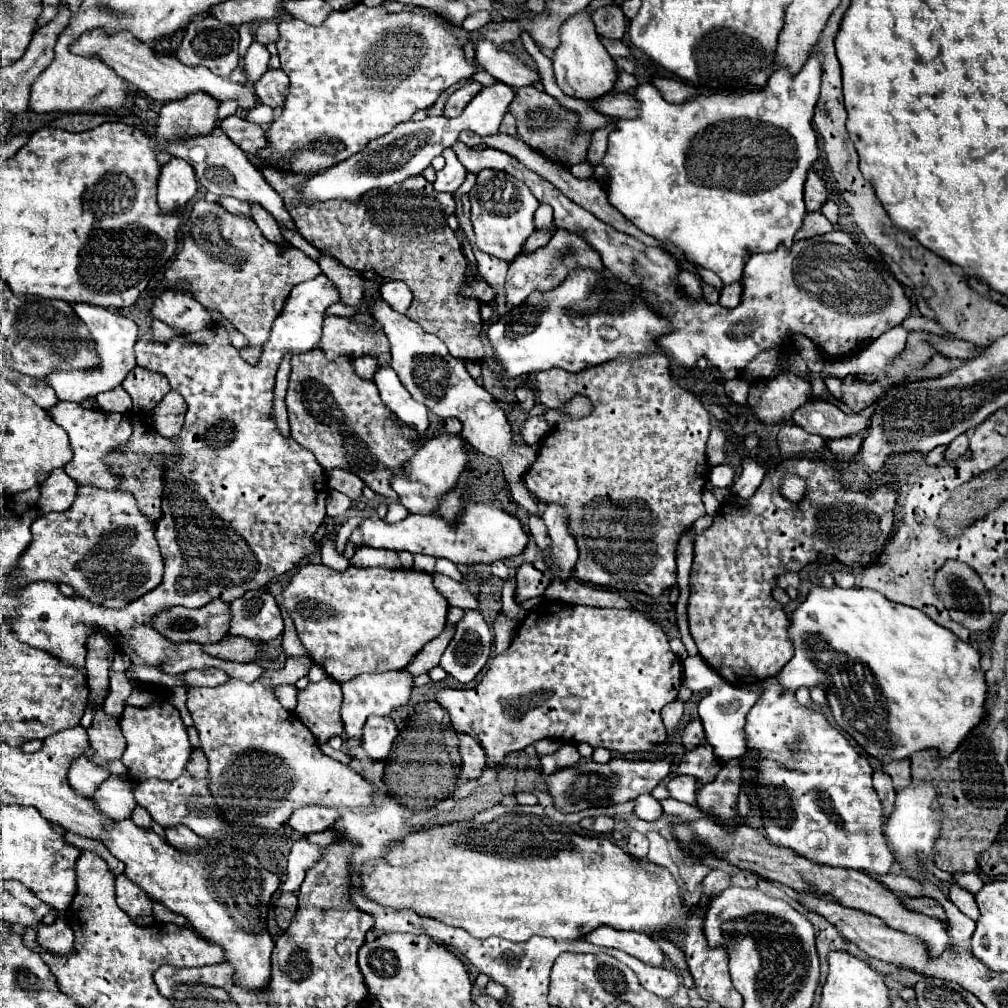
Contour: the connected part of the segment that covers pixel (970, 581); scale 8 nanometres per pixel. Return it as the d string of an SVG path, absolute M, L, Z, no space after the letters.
M947 559L945 565L937 571L933 587L935 587L935 593L939 595L939 599L945 603L953 621L961 623L963 627L967 627L971 631L985 631L991 627L993 613L989 609L989 595L985 591L985 585L979 579L979 575L973 569L969 569L965 563Z

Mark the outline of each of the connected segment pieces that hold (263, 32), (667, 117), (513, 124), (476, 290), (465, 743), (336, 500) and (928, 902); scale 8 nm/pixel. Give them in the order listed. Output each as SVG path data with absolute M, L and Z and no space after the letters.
M263 21L255 33L255 41L259 41L261 45L269 45L269 43L275 43L277 39L279 39L277 23L275 21Z
M815 45L809 51L807 61L805 61L805 65L801 67L799 73L793 75L787 67L777 69L769 77L767 85L761 91L749 91L745 95L699 95L699 97L689 99L683 105L673 105L673 103L667 103L663 99L663 95L655 87L651 87L651 83L639 85L637 91L635 91L635 99L637 99L637 105L639 105L637 107L637 117L617 119L617 129L609 135L609 147L607 147L607 153L601 161L601 165L609 173L609 183L605 183L609 203L613 203L613 207L617 207L617 211L621 211L621 215L625 215L625 219L629 219L643 233L655 237L661 243L673 243L675 247L679 247L683 251L687 261L717 273L725 285L739 281L741 273L743 273L743 267L753 253L773 251L779 243L785 243L789 247L793 243L795 231L801 227L801 221L807 213L805 205L803 205L803 183L807 179L809 167L819 157L817 135L811 127L811 119L813 119L813 107L819 99L821 73L823 73L821 53L819 53L819 47Z
M509 111L505 113L505 117L503 117L503 121L501 121L501 133L517 135L517 119L515 119L515 115L511 115Z
M469 279L469 283L463 287L463 295L467 297L475 297L483 303L491 303L493 301L493 291L485 285L483 279Z
M457 731L459 737L459 755L461 755L461 773L467 779L475 779L481 775L483 767L485 767L485 751L481 751L481 745L471 739L471 735L461 735L461 731Z
M331 490L326 500L326 514L339 517L352 507L353 501L338 491Z
M919 897L919 899L907 899L905 905L913 911L923 911L925 915L929 917L937 917L941 921L947 921L947 915L945 915L945 909L941 907L939 901L931 899L931 897Z

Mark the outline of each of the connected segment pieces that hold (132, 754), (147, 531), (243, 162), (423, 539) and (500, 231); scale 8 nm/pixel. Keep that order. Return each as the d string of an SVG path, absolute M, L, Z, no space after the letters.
M155 701L151 707L145 709L127 705L119 719L119 726L123 737L127 739L127 749L121 761L127 767L131 779L143 781L157 777L173 781L185 771L185 765L191 755L191 745L179 711L171 703Z
M79 487L75 503L63 513L43 513L31 525L33 541L19 559L19 569L9 575L15 587L31 581L67 583L77 595L93 603L123 607L163 579L163 559L155 539L155 523L141 515L129 491L103 491Z
M215 129L209 135L201 135L197 139L187 139L185 143L173 143L169 147L169 155L185 159L195 169L195 175L201 187L205 187L207 191L221 195L221 197L227 195L227 197L235 197L247 203L259 203L265 211L273 215L273 219L281 227L297 231L297 225L293 223L289 211L285 211L285 205L279 193L273 187L269 187L269 183L265 183L265 177L261 175L261 171L257 171L257 167L249 163L245 153L231 139L227 139L223 131Z
M471 503L465 509L461 523L449 525L445 519L437 515L409 515L399 523L387 523L383 519L365 519L349 539L355 547L375 547L375 549L391 549L391 551L409 551L409 553L425 553L433 557L445 557L453 563L493 563L497 559L507 559L523 553L527 545L527 531L521 527L519 519L507 511L495 509L493 505Z
M483 169L477 173L477 181L469 191L471 199L471 223L477 235L477 247L489 255L495 255L511 263L519 253L525 239L535 231L533 209L537 199L527 189L525 183L495 169Z

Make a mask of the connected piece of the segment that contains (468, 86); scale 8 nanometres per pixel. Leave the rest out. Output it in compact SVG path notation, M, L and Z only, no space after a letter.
M469 81L465 83L461 89L457 89L455 93L451 93L445 101L445 107L443 107L443 115L445 117L459 117L463 113L463 109L467 107L467 103L481 91L481 85L475 83L475 81Z

